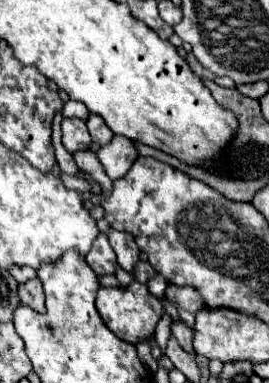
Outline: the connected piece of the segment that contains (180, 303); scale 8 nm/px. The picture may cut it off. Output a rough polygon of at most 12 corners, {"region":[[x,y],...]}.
{"region":[[168,284],[166,298],[176,310],[210,310],[194,288]]}

